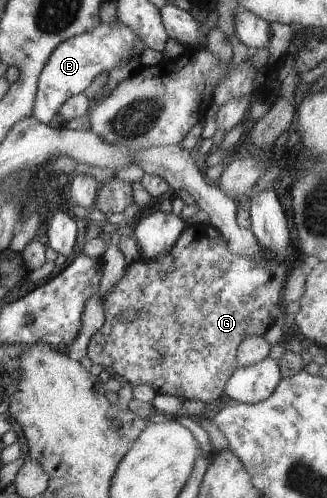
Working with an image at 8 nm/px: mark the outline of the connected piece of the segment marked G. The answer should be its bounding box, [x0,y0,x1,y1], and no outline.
[85,224,291,404]

